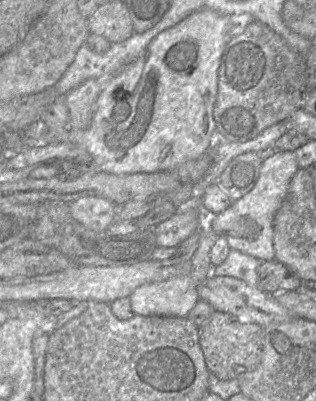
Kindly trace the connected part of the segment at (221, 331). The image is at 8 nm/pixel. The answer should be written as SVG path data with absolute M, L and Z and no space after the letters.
M214 311L199 327L199 342L210 373L220 380L238 379L259 365L264 346L264 328L254 322L243 322L233 314Z

